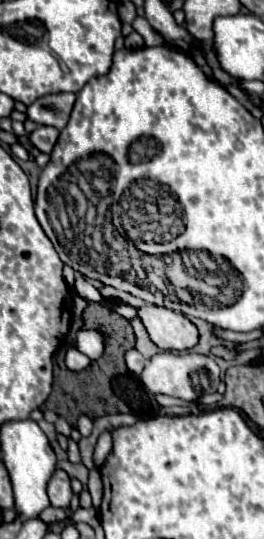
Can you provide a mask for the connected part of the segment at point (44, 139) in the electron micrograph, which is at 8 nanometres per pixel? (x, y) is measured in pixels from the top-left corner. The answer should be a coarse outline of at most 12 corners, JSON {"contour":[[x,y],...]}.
{"contour":[[41,126],[29,140],[41,152],[51,152],[59,130]]}

